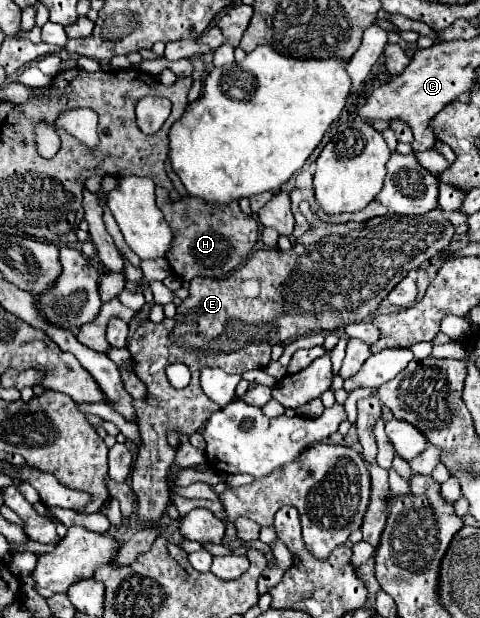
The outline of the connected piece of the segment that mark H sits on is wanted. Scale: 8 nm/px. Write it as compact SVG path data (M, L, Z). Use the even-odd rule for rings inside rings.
M157 188L155 196L157 196L159 210L165 214L165 220L169 222L175 234L167 260L173 272L183 280L189 282L195 276L225 278L253 250L257 242L259 222L253 216L241 212L237 202L215 204L215 202L203 202L201 198L193 198L193 196L171 200L171 194L163 188Z

